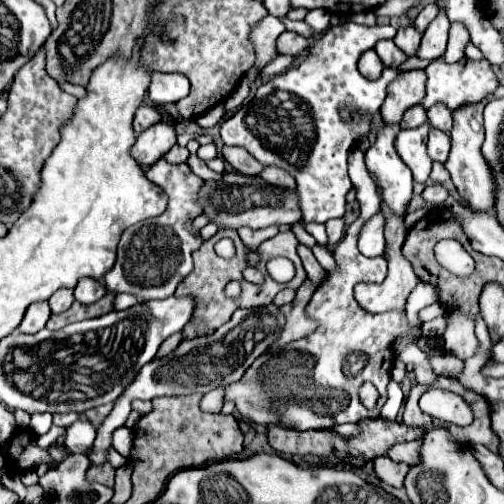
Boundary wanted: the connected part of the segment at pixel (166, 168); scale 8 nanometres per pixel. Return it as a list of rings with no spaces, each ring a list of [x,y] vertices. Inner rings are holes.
[[[165,159],[153,163],[145,171],[145,177],[167,193],[167,211],[159,217],[145,219],[123,231],[117,247],[117,261],[105,273],[103,281],[107,291],[131,293],[143,301],[149,301],[171,297],[183,277],[187,277],[193,269],[191,253],[203,243],[203,239],[187,233],[183,225],[189,217],[197,217],[203,211],[199,203],[199,189],[203,187],[203,179],[199,179],[187,165],[171,165]]]

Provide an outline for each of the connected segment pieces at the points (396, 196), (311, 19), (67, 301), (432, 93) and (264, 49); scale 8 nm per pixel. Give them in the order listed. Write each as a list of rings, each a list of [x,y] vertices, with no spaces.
[[[397,123],[381,125],[375,143],[365,153],[365,163],[379,179],[385,203],[397,213],[405,215],[405,207],[413,195],[411,169],[403,165],[395,151],[395,137],[401,131]]]
[[[311,9],[305,17],[305,23],[315,31],[315,33],[323,33],[327,31],[329,27],[329,17],[331,13],[329,11],[323,11],[323,9]]]
[[[59,289],[53,293],[53,297],[49,299],[49,305],[51,305],[51,311],[53,313],[63,313],[71,307],[71,303],[75,301],[73,297],[73,289]]]
[[[441,57],[439,59],[433,59],[427,67],[425,67],[425,71],[427,71],[427,95],[425,95],[425,107],[431,107],[431,103],[437,103],[437,101],[441,101],[441,103],[445,103],[445,105],[449,105],[449,109],[454,111],[455,109],[461,107],[461,105],[465,105],[465,103],[477,103],[477,101],[483,101],[487,95],[491,95],[495,89],[497,89],[497,85],[499,85],[499,81],[497,81],[497,77],[495,77],[495,73],[493,73],[493,69],[491,69],[491,65],[485,61],[485,59],[481,59],[481,61],[473,61],[473,59],[467,59],[467,57],[463,57],[461,61],[457,61],[457,63],[445,63]]]
[[[267,15],[263,21],[259,21],[257,29],[251,33],[251,39],[257,49],[257,63],[255,65],[259,69],[263,69],[271,59],[275,59],[275,55],[277,55],[275,41],[283,31],[285,31],[285,25],[277,17]]]

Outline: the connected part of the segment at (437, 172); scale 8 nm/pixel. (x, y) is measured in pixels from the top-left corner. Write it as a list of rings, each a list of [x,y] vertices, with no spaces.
[[[433,163],[433,171],[431,171],[431,181],[433,183],[447,183],[449,181],[449,173],[443,167],[443,163]]]

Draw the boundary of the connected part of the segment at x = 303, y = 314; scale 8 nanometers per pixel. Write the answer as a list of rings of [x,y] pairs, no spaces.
[[[305,279],[303,285],[297,289],[297,297],[295,297],[289,305],[283,305],[283,307],[281,307],[281,311],[283,311],[285,317],[287,317],[287,323],[285,323],[285,327],[283,327],[283,335],[275,341],[275,345],[291,343],[291,341],[295,341],[295,339],[307,337],[307,335],[311,335],[311,331],[315,331],[317,321],[311,319],[311,317],[307,315],[307,311],[305,311],[305,307],[309,305],[313,293],[315,293],[313,281]]]

